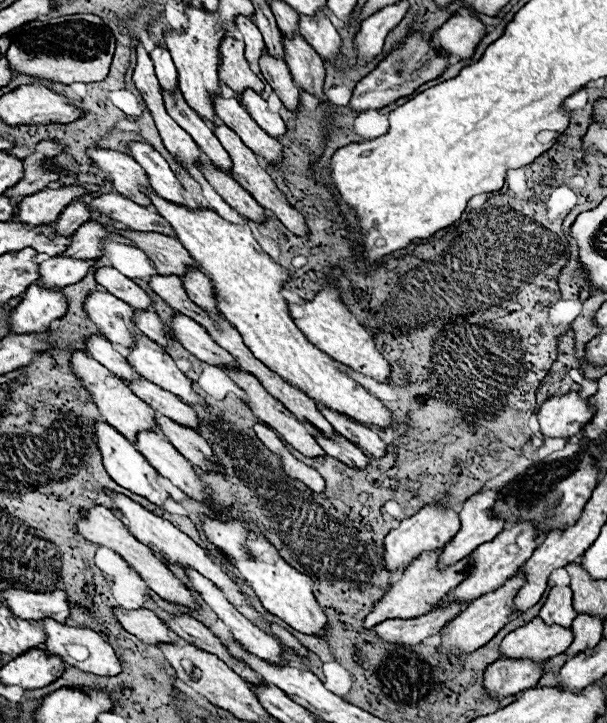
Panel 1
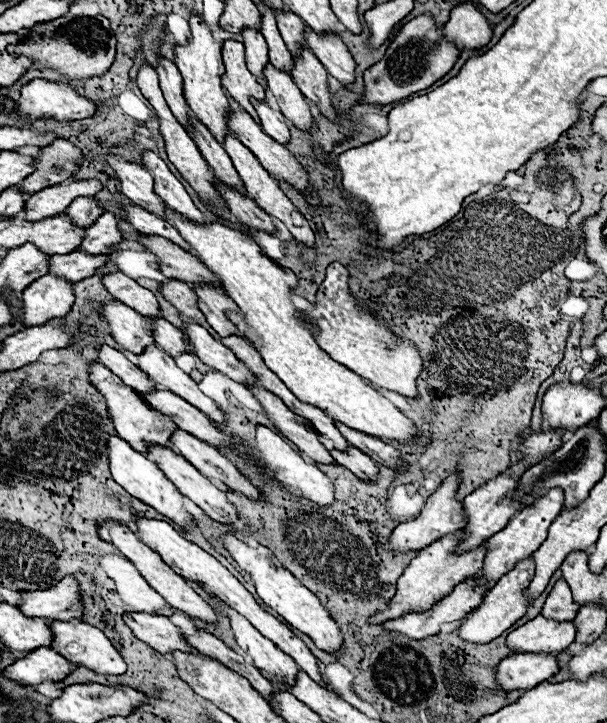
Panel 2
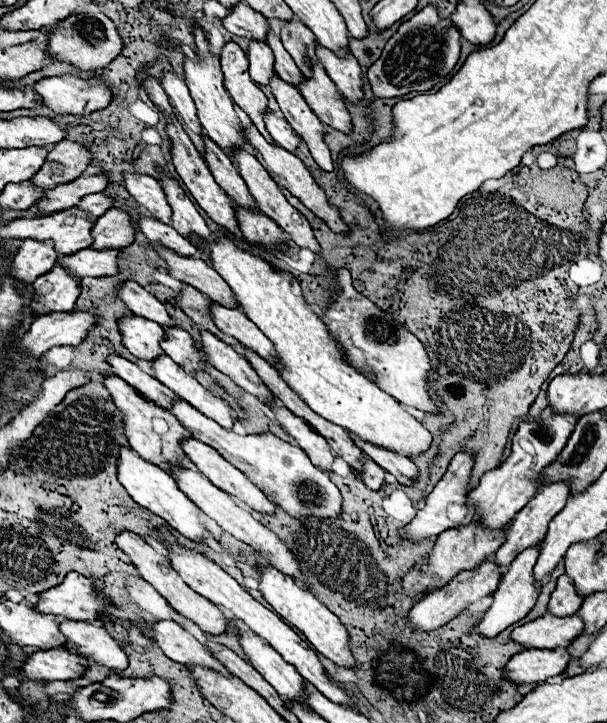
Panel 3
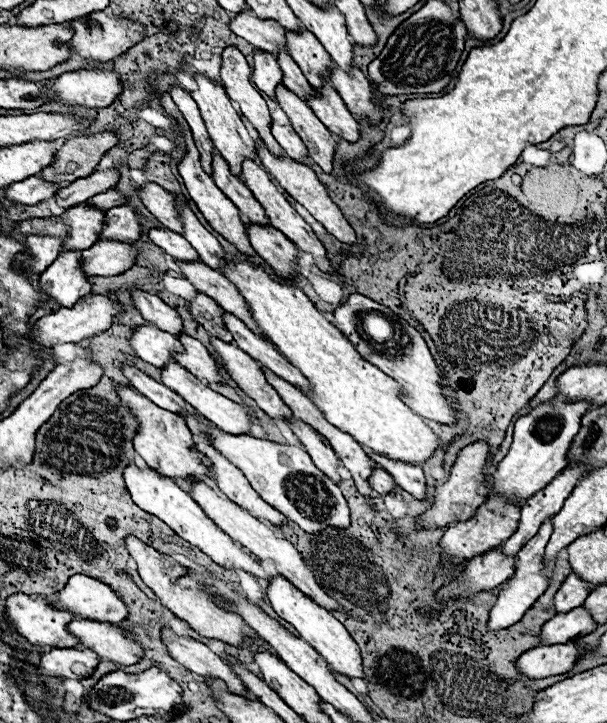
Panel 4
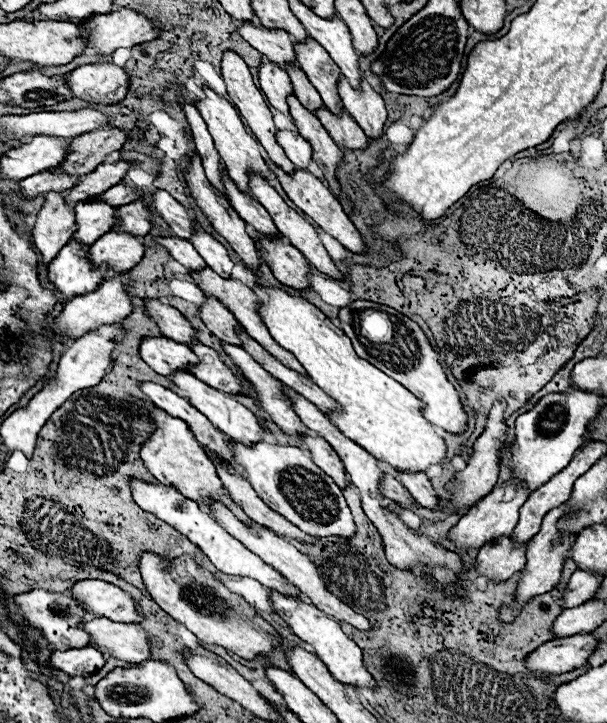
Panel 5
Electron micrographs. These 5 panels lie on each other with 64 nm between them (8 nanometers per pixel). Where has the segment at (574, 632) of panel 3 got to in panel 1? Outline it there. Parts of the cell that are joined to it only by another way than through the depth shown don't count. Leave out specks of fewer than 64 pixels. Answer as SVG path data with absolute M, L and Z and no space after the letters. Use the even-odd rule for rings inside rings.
M534 618L522 628L510 632L498 646L502 660L528 658L532 662L550 660L570 646L570 628L546 626L540 618Z

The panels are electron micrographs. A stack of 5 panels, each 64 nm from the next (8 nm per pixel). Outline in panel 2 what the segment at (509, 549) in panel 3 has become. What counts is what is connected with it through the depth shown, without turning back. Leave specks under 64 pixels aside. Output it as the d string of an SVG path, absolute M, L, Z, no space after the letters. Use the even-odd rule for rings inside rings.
M554 488L546 494L546 498L540 498L540 502L536 502L530 510L522 510L518 516L514 516L510 520L510 524L500 530L498 534L494 534L494 538L490 538L486 542L486 556L484 556L484 568L478 572L478 582L484 582L486 588L492 588L504 574L508 574L520 560L528 558L534 550L538 550L538 546L546 540L548 534L548 526L552 524L552 520L560 514L562 510L562 502L564 502L564 494L562 490Z

